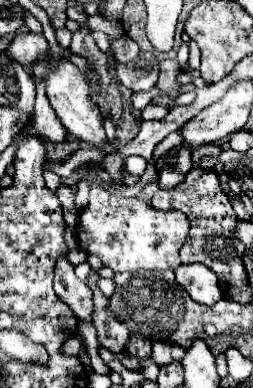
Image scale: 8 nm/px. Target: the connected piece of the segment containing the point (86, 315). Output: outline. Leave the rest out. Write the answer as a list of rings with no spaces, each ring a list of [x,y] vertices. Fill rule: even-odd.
[[[62,254],[56,262],[56,270],[54,270],[54,292],[56,296],[70,306],[70,310],[74,312],[74,316],[84,322],[84,324],[92,324],[92,312],[94,312],[94,304],[92,304],[92,292],[88,288],[86,282],[78,280],[74,274],[74,264],[68,260],[66,254]]]

